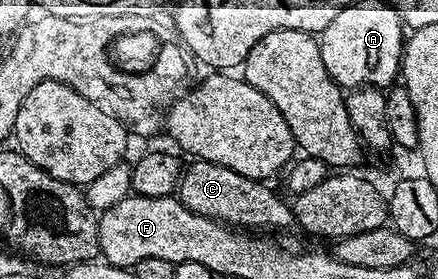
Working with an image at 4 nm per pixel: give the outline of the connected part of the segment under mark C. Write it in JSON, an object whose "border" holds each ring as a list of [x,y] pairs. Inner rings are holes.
{"border":[[[191,160],[182,171],[176,196],[188,211],[211,217],[223,225],[242,231],[270,231],[286,229],[295,224],[291,206],[286,205],[269,189],[269,184],[253,181],[228,167],[220,167],[211,161]]]}

